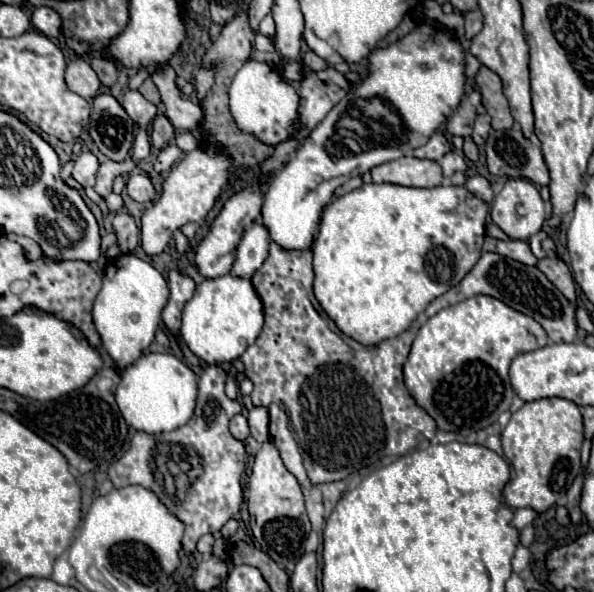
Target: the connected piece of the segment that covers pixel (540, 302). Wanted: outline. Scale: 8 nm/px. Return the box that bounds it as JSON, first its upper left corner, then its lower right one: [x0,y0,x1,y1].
[424,253,576,343]

